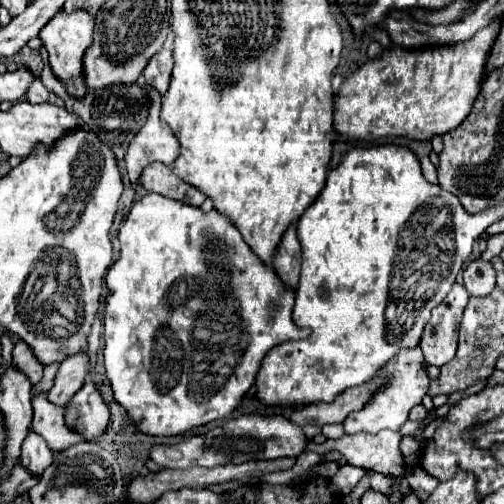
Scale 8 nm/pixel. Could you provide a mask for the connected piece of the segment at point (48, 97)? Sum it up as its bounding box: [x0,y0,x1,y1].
[26,79,64,105]

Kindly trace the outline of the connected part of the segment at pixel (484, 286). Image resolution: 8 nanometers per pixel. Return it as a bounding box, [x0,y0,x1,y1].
[464,261,496,297]

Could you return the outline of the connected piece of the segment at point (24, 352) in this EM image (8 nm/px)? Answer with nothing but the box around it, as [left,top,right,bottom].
[12,341,44,385]

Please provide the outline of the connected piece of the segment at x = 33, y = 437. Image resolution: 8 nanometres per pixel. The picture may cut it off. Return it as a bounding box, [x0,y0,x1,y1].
[20,431,54,477]

